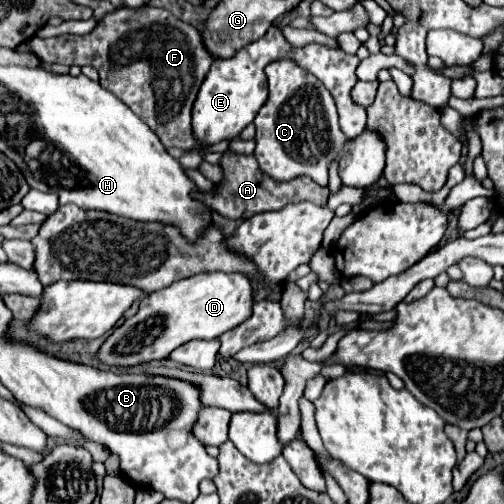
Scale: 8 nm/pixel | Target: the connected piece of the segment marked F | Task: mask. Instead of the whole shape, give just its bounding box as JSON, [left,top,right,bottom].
[26,8,214,150]

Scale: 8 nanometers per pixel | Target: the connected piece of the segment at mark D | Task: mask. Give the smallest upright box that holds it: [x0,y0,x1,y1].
[98,272,254,366]

